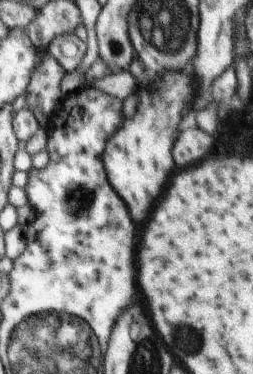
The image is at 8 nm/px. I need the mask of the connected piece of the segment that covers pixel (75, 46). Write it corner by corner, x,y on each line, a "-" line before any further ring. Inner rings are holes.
74,33
57,35
45,49
49,56
58,59
58,63
67,72
73,72
86,54
87,43

